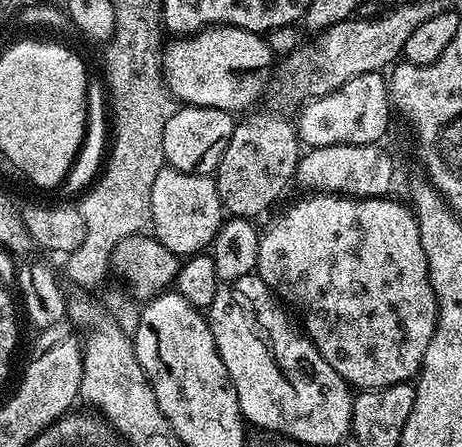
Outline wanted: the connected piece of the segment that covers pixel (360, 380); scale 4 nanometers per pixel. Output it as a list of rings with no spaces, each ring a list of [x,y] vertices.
[[[333,193],[302,195],[299,201],[292,202],[267,229],[264,229],[260,236],[257,276],[262,278],[263,283],[273,291],[279,302],[285,303],[293,310],[296,317],[298,312],[297,320],[301,328],[316,347],[316,351],[320,351],[328,367],[332,367],[336,375],[340,375],[347,385],[358,391],[387,389],[393,385],[413,382],[422,369],[424,351],[438,326],[438,296],[435,295],[430,282],[430,270],[426,263],[424,247],[420,243],[420,227],[414,217],[414,210],[409,204],[401,205],[398,201],[390,200],[380,197],[344,197]]]

